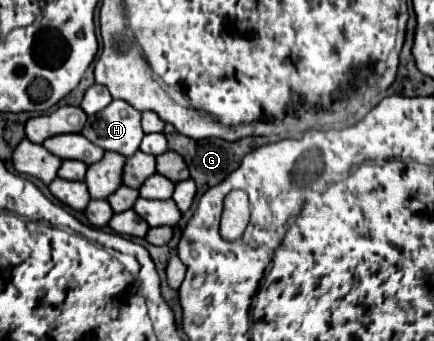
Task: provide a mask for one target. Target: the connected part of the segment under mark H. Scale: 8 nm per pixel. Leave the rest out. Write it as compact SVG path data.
M111 101L103 111L89 115L83 131L81 131L91 143L103 147L105 151L117 151L125 157L131 157L143 139L143 129L141 129L141 111L137 111L135 107L129 107L129 103L123 101Z

